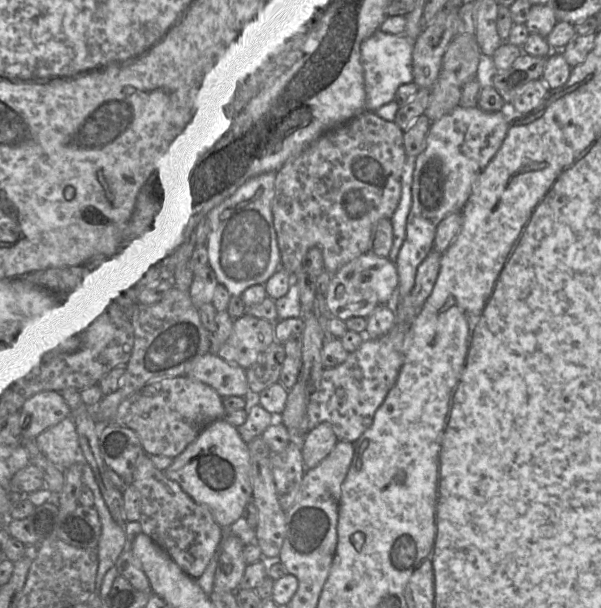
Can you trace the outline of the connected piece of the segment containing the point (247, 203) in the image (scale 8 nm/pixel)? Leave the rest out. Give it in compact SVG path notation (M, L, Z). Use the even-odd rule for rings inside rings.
M277 171L266 172L248 179L208 214L209 232L205 242L208 263L216 274L218 284L224 285L231 296L241 296L253 285L264 285L281 266L281 253L272 213L276 173Z

